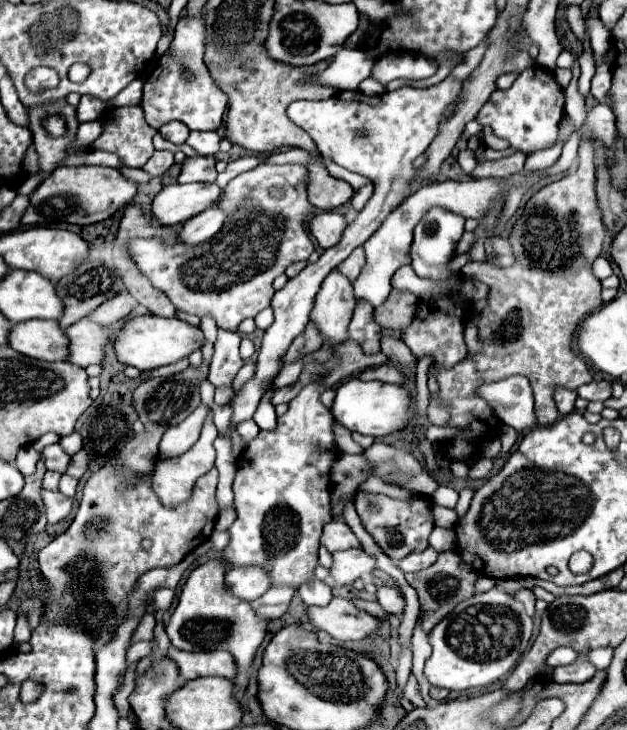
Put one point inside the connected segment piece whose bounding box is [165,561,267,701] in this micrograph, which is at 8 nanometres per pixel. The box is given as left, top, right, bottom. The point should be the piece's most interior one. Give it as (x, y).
(207, 617)

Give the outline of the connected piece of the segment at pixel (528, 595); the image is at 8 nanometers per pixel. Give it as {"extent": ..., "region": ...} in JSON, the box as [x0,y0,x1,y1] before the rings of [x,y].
{"extent":[515,589,535,615],"region":[[[521,589],[521,591],[515,593],[515,597],[521,599],[521,603],[525,605],[525,609],[527,609],[529,615],[535,615],[535,595],[533,595],[531,589]]]}

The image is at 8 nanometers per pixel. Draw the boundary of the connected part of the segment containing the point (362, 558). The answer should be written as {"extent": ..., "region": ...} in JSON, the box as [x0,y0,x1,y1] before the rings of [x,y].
{"extent":[329,549,375,587],"region":[[[347,549],[333,553],[333,565],[329,569],[329,585],[343,587],[355,579],[373,573],[375,559],[369,557],[363,549]]]}

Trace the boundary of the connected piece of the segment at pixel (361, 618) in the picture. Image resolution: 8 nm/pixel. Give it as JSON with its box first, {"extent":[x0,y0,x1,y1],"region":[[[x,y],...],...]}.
{"extent":[309,597,381,641],"region":[[[333,597],[325,607],[309,607],[309,621],[339,641],[361,641],[373,637],[381,627],[381,619],[359,611],[343,597]]]}

